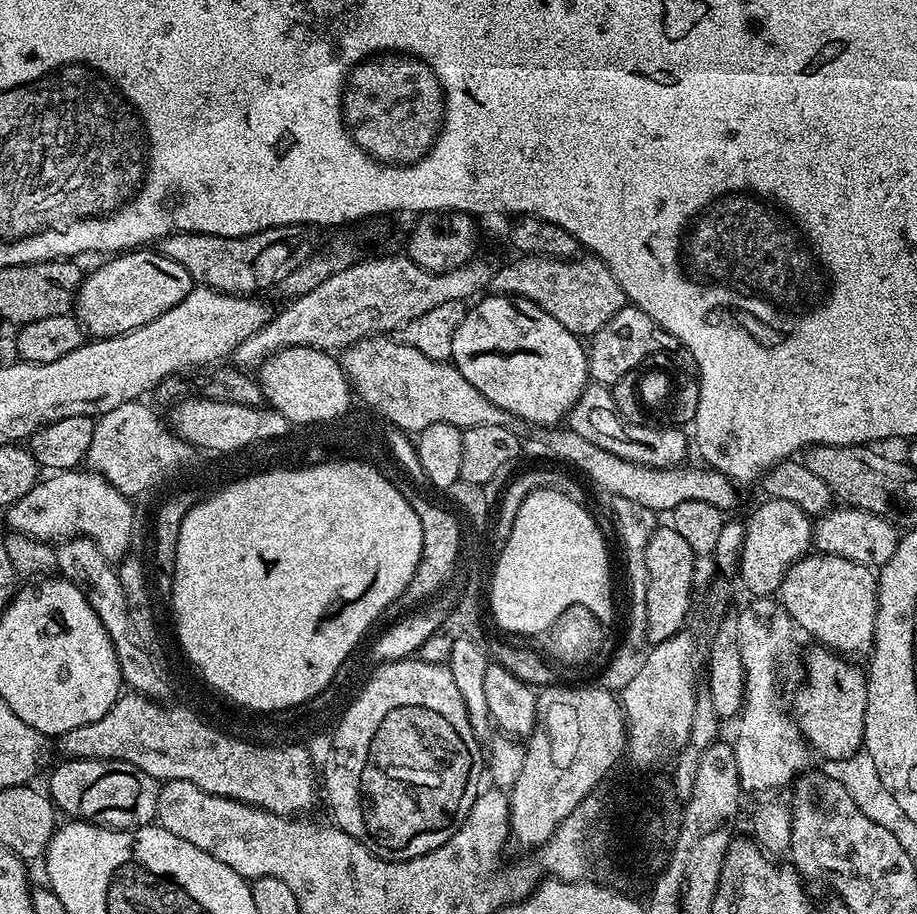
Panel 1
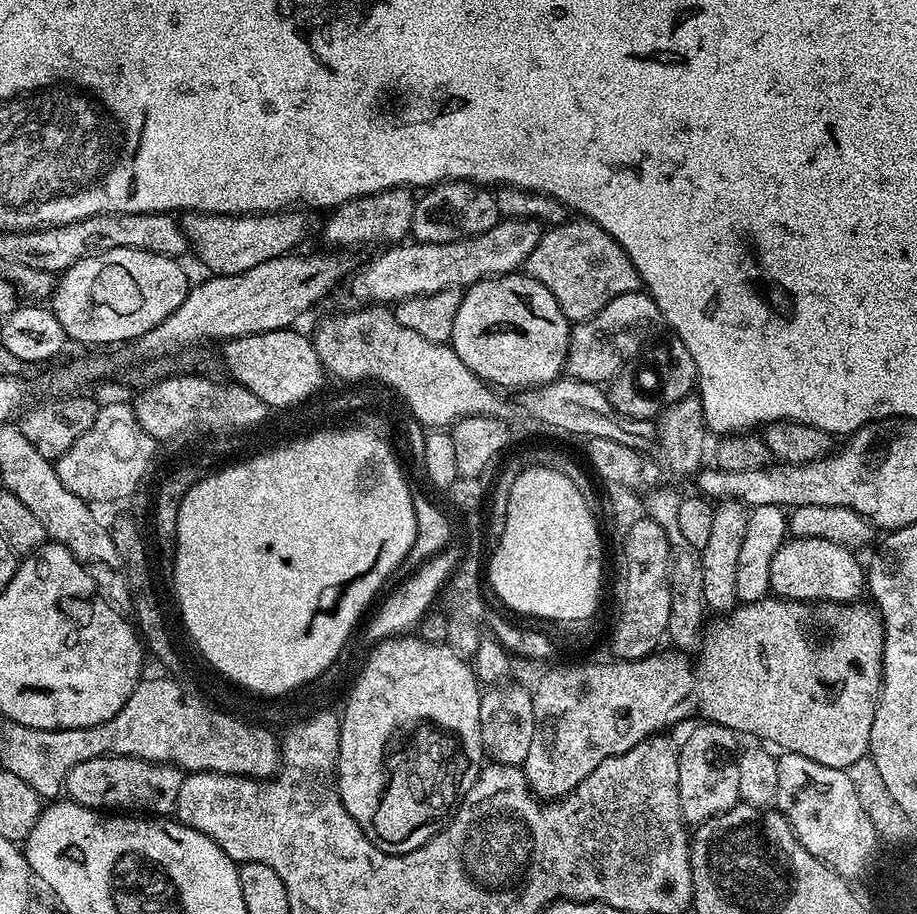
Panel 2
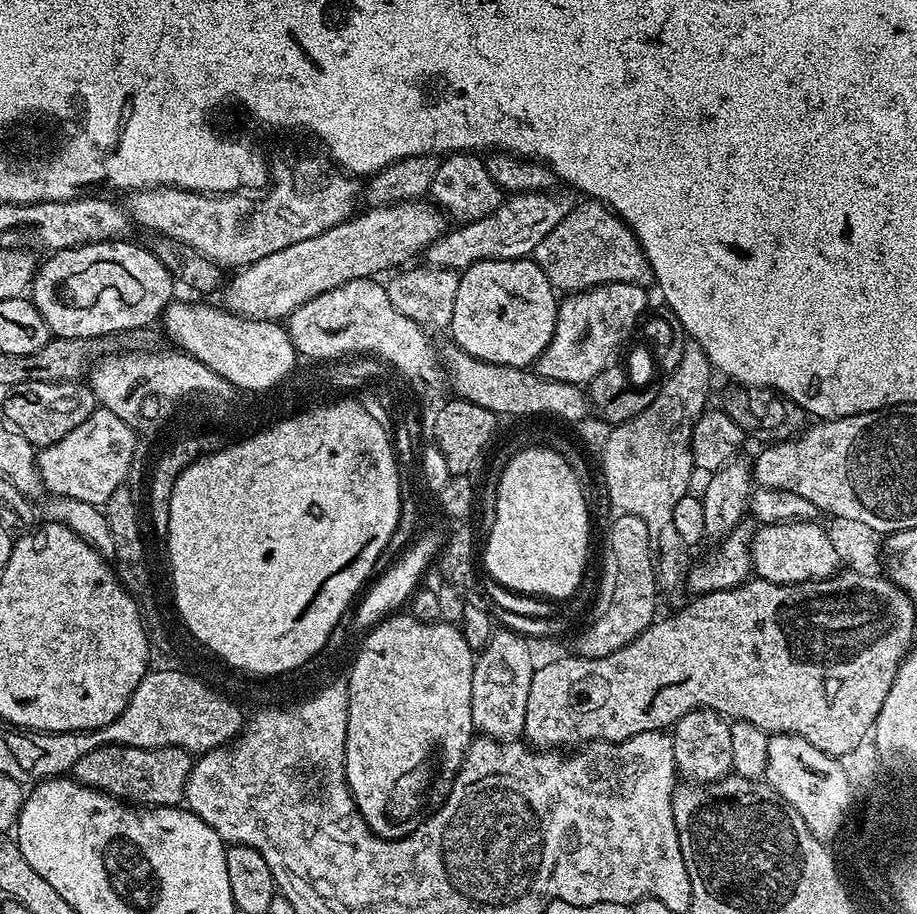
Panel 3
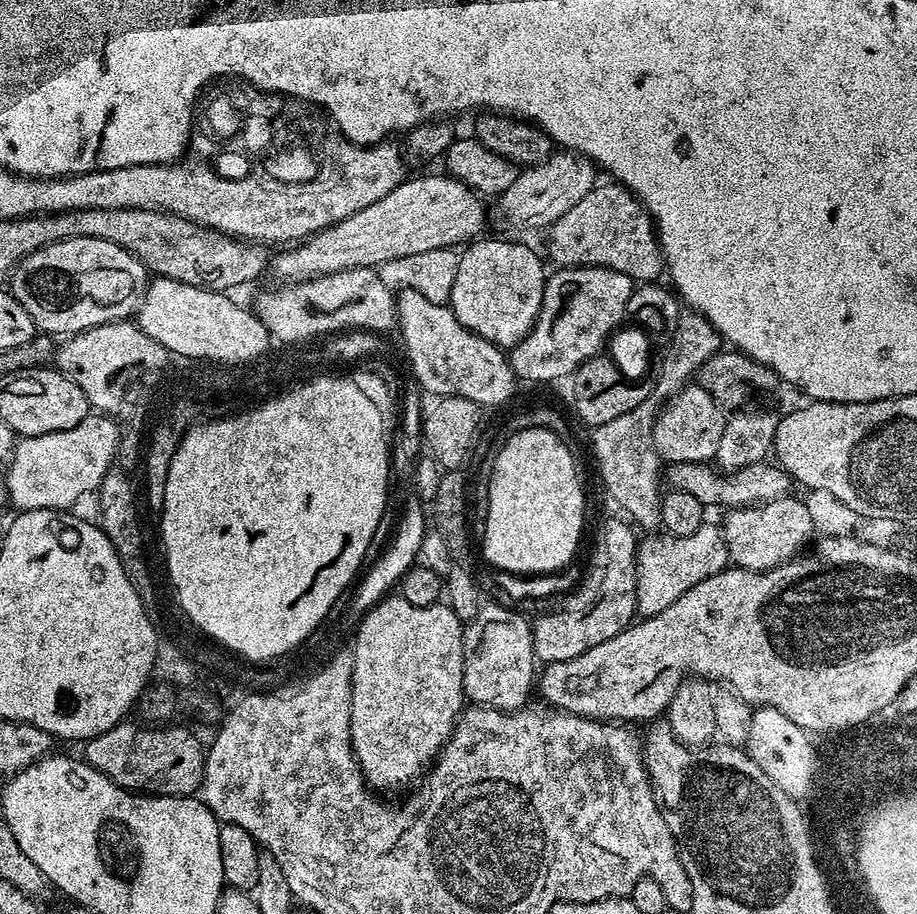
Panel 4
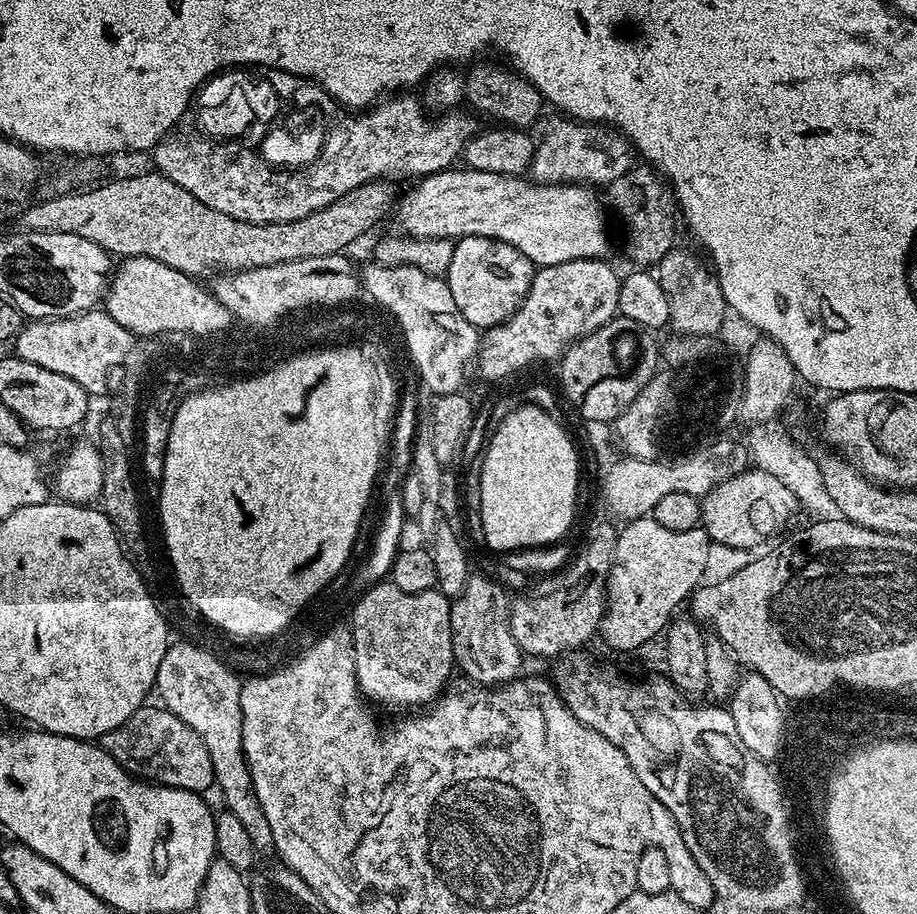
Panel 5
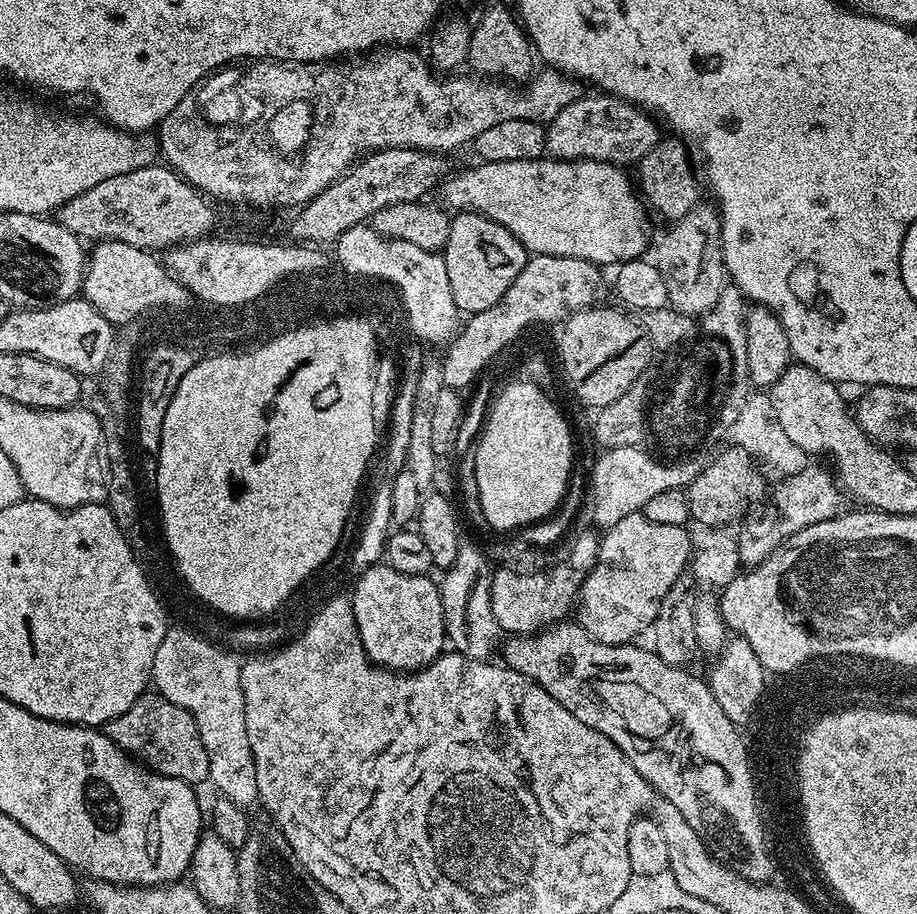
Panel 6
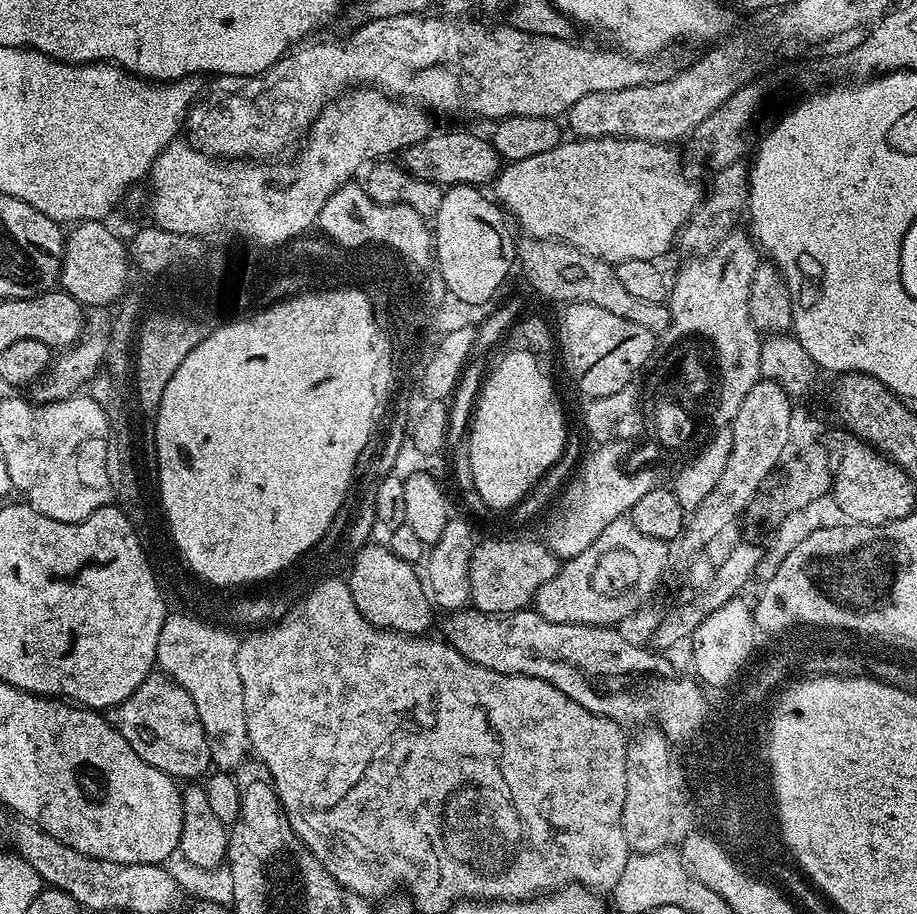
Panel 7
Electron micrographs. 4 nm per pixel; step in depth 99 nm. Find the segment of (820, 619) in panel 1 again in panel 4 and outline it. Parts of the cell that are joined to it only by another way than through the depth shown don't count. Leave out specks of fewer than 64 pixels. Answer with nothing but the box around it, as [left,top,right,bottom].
[722,494,813,572]

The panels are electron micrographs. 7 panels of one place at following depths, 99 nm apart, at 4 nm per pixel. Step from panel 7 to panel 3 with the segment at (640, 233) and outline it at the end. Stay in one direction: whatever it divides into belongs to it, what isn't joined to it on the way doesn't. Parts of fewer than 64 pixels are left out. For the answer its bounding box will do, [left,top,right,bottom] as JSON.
[223,199,446,321]

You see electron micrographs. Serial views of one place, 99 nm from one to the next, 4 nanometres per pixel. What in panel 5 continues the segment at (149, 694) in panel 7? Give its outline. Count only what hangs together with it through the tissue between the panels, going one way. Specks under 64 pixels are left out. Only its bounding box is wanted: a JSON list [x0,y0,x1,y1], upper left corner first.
[98,707,214,794]

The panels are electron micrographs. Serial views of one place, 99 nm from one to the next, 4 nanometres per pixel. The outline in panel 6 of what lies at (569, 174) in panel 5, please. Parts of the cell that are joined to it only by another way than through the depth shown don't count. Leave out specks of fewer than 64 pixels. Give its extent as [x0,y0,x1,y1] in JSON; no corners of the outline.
[546,94,662,166]

